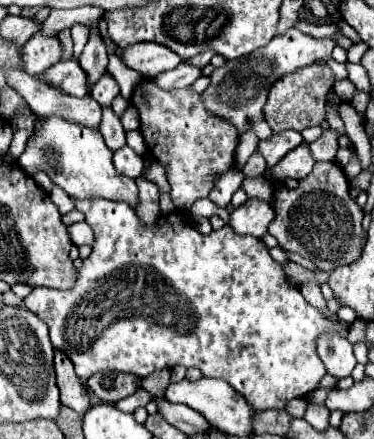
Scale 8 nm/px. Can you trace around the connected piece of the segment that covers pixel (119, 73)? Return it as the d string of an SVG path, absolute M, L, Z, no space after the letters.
M107 46L108 65L107 72L111 73L119 85L120 94L129 99L135 89L135 86L142 80L141 74L125 66L123 62L115 55L112 48Z

